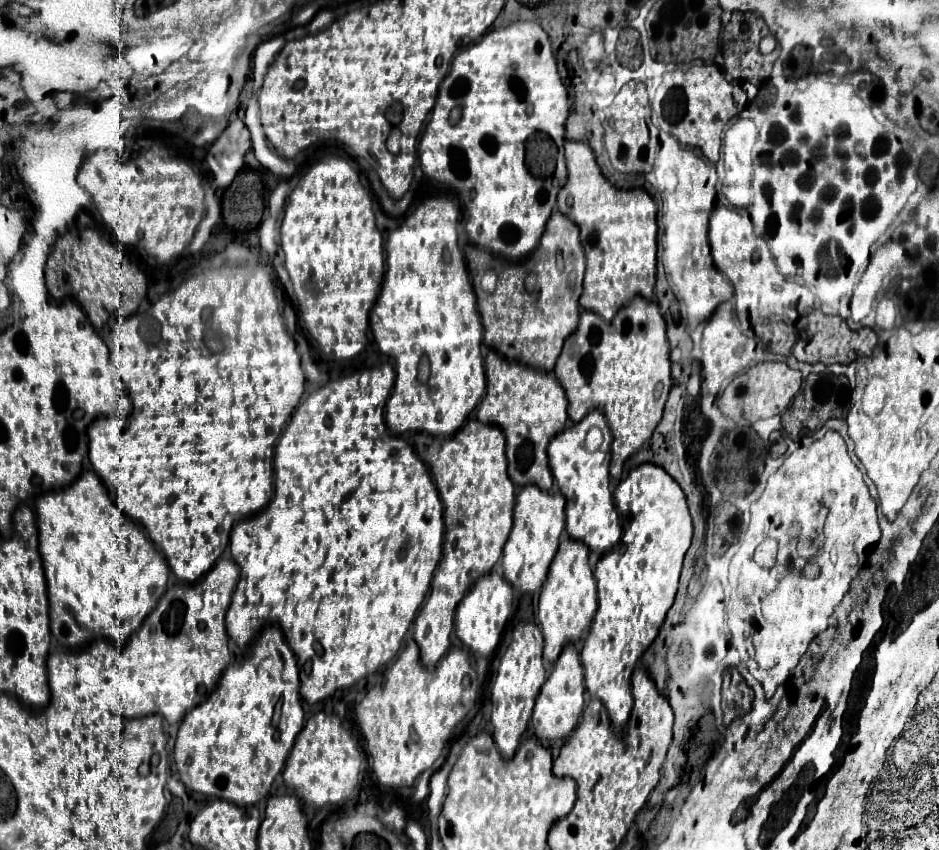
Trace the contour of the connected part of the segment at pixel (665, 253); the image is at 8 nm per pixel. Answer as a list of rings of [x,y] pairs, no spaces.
[[[671,136],[671,150],[661,150],[655,154],[655,168],[651,168],[651,174],[653,174],[657,190],[661,192],[661,202],[659,202],[659,254],[661,254],[661,262],[665,266],[669,286],[681,304],[681,310],[685,310],[687,318],[693,324],[697,324],[701,320],[707,320],[721,302],[727,302],[733,296],[731,282],[715,268],[715,262],[711,260],[711,248],[709,248],[709,238],[707,238],[709,216],[711,216],[713,206],[717,204],[717,188],[715,188],[717,166],[713,162],[707,162],[705,156],[699,154],[695,148],[681,146],[675,140],[675,136]]]

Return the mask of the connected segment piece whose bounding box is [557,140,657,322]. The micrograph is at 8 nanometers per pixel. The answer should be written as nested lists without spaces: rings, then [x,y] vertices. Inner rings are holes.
[[[565,142],[567,184],[559,190],[557,208],[581,230],[587,258],[581,308],[593,310],[611,322],[615,312],[633,296],[653,296],[655,254],[657,254],[657,206],[643,188],[615,188],[601,172],[595,152],[587,142]]]

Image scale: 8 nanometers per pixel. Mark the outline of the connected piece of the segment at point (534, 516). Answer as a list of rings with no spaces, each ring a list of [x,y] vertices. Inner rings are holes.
[[[523,486],[515,496],[513,528],[503,548],[501,568],[513,588],[521,592],[535,592],[545,582],[549,564],[557,552],[559,536],[565,526],[565,496],[559,490],[541,490],[537,486]]]

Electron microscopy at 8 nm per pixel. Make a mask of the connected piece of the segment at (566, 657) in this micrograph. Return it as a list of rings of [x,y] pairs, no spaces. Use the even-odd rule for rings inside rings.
[[[567,644],[559,654],[557,662],[553,664],[551,674],[545,680],[535,700],[531,716],[533,732],[545,746],[549,746],[549,742],[555,740],[565,740],[573,732],[573,728],[579,722],[579,714],[583,712],[583,694],[585,694],[585,684],[583,684],[583,666],[579,660],[579,650],[575,648],[575,644]]]

